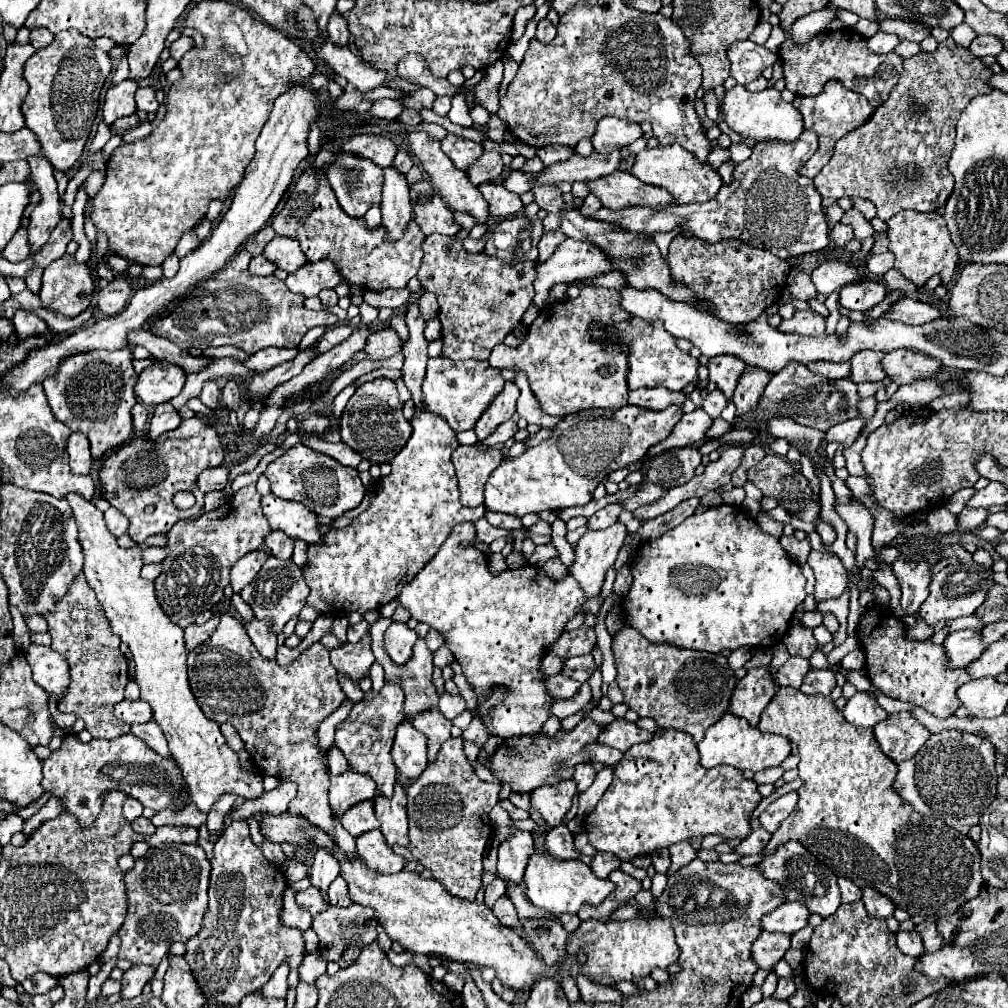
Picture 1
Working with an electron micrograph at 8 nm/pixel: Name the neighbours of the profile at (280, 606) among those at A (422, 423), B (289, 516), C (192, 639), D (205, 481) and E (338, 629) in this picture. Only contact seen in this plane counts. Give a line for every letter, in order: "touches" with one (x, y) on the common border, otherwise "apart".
A: touches (306, 583)
B: apart
C: apart
D: apart
E: apart

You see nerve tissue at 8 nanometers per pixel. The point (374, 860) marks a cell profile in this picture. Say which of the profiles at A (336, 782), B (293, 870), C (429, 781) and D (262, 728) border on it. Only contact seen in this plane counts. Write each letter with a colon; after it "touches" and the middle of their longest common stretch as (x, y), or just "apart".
A: apart
B: apart
C: touches (399, 854)
D: touches (355, 846)

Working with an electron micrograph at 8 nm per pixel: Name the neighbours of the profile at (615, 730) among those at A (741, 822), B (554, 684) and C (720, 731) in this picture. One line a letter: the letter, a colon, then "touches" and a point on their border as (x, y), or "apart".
A: touches (638, 742)
B: apart
C: apart

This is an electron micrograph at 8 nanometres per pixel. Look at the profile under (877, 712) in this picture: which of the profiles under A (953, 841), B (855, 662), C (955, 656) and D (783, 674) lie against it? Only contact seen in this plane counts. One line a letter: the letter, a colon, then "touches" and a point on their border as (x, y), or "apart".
A: touches (852, 724)
B: apart
C: apart
D: apart

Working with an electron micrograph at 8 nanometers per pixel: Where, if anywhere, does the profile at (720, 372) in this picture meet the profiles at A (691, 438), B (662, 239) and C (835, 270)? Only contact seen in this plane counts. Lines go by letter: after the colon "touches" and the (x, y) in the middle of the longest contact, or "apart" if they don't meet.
A: apart
B: apart
C: apart

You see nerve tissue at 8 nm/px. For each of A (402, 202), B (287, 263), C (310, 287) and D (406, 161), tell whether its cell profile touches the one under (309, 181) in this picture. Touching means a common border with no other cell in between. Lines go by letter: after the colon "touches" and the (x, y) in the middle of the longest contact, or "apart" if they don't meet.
A: touches (400, 236)
B: touches (297, 242)
C: touches (332, 263)
D: apart

